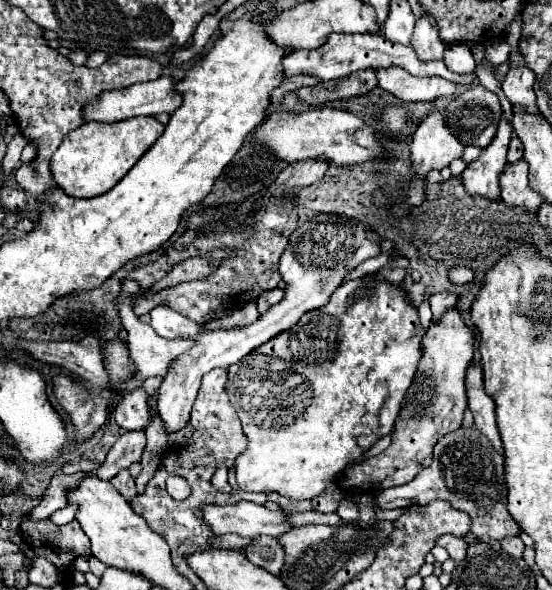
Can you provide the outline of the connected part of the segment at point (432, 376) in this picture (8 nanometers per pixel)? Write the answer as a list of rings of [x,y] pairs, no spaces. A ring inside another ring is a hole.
[[[448,311],[444,313],[438,325],[430,325],[428,333],[422,339],[422,345],[424,345],[424,355],[420,359],[410,391],[406,393],[404,407],[396,417],[390,447],[380,455],[374,455],[364,463],[346,469],[338,479],[338,485],[342,489],[358,487],[364,491],[364,483],[370,489],[388,489],[412,481],[416,475],[420,475],[422,469],[430,467],[432,449],[438,443],[438,439],[450,431],[460,429],[464,411],[468,407],[464,377],[474,357],[472,331],[462,321],[458,311]]]

